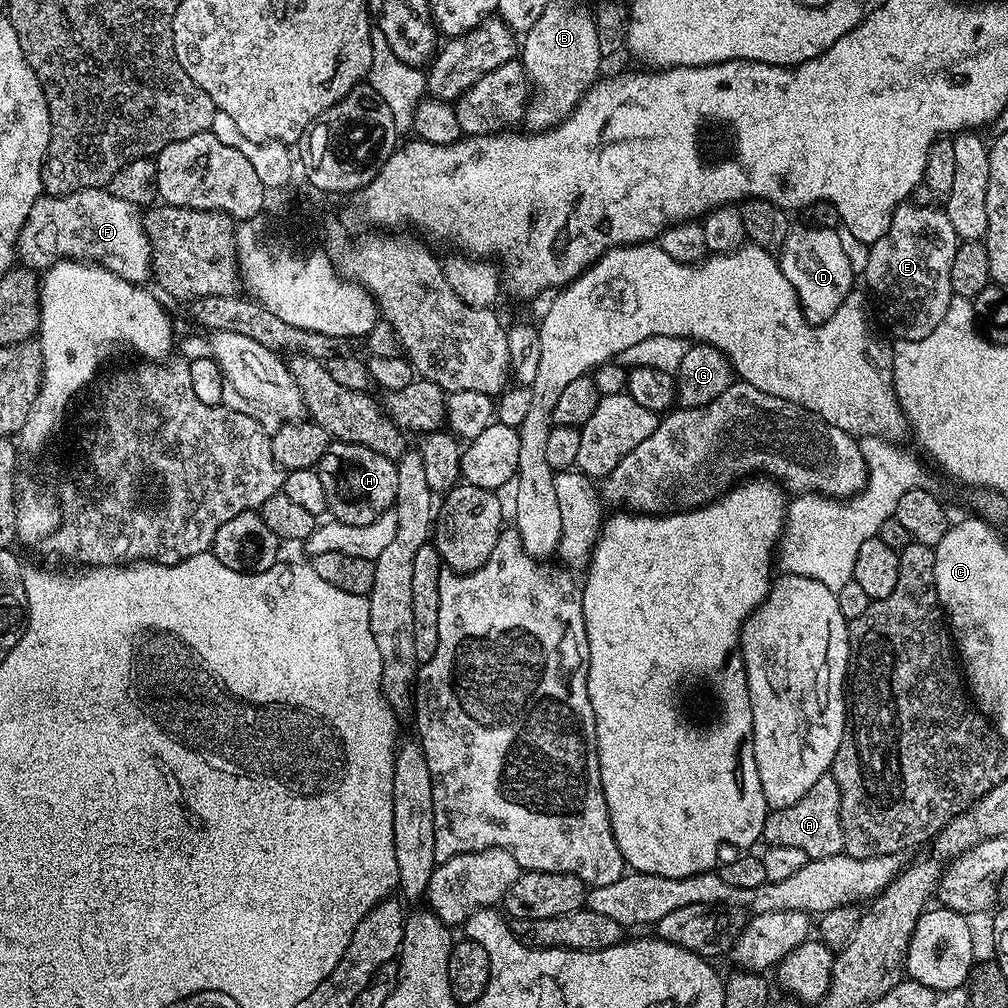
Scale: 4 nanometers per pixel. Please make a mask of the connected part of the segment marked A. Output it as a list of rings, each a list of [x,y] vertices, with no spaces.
[[[829,774],[818,778],[818,782],[814,782],[814,786],[810,786],[810,790],[805,796],[798,798],[798,802],[794,802],[794,806],[789,808],[774,808],[769,811],[764,823],[763,843],[766,842],[765,845],[768,846],[795,846],[797,850],[802,850],[802,854],[806,854],[809,860],[839,856],[844,851],[841,806],[842,798],[838,790],[838,782],[834,777]]]

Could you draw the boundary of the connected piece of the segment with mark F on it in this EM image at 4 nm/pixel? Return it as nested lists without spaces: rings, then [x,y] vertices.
[[[87,188],[65,196],[41,194],[30,209],[30,218],[22,226],[16,240],[16,251],[19,259],[33,270],[47,270],[59,260],[74,259],[101,264],[106,270],[137,286],[143,285],[143,280],[152,276],[152,247],[144,229],[141,209],[130,202],[122,202],[122,198],[114,198],[114,194],[103,188]]]

